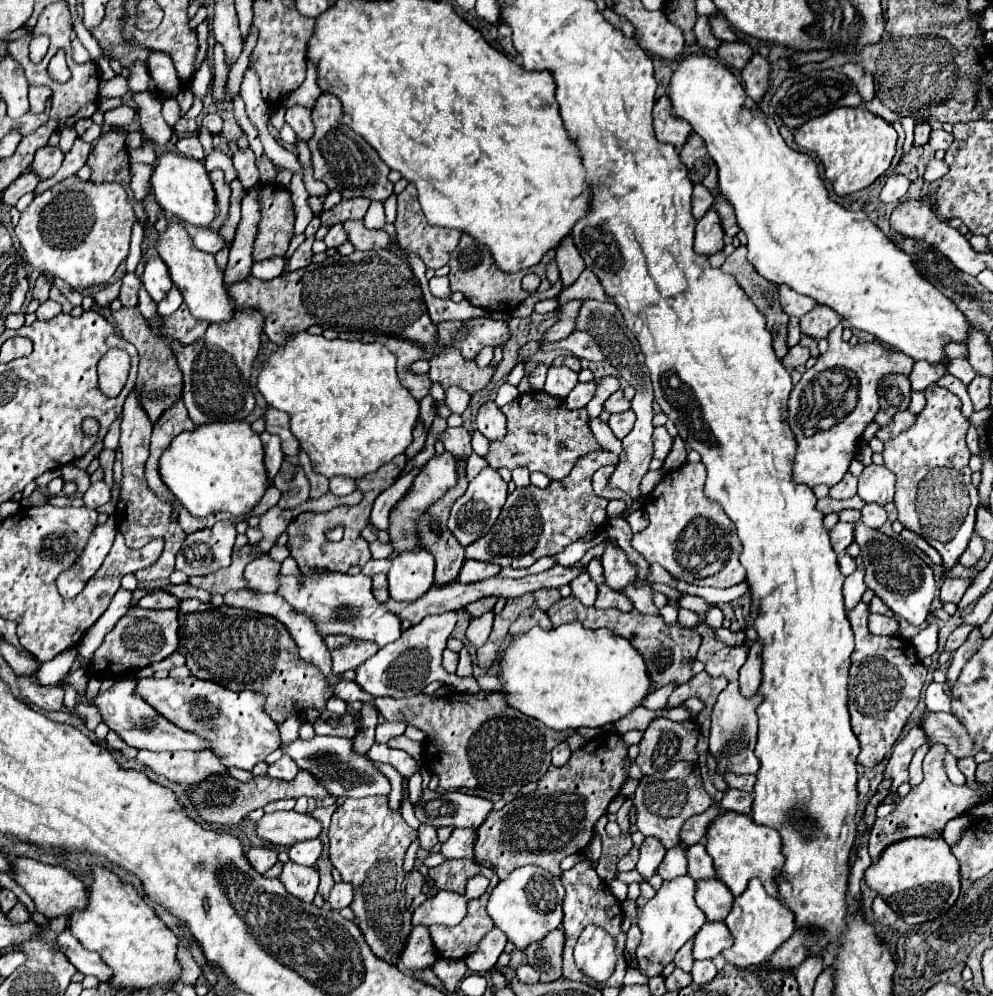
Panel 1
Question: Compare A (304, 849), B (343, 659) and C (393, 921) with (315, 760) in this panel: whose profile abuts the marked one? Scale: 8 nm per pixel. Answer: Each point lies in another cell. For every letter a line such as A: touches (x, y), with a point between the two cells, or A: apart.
A: apart
B: apart
C: touches (368, 796)

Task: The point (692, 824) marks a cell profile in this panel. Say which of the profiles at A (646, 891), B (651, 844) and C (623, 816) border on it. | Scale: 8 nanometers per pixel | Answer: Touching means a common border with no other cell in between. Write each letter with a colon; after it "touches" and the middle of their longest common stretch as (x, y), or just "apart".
A: apart
B: apart
C: apart

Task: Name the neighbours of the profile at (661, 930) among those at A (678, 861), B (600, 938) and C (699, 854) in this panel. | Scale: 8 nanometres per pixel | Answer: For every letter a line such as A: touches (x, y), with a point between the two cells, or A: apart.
A: touches (674, 878)
B: apart
C: touches (691, 877)

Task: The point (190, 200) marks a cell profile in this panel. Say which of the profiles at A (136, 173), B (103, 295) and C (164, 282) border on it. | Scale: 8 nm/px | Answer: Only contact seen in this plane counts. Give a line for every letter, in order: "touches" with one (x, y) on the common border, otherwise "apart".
A: touches (151, 176)
B: apart
C: apart

